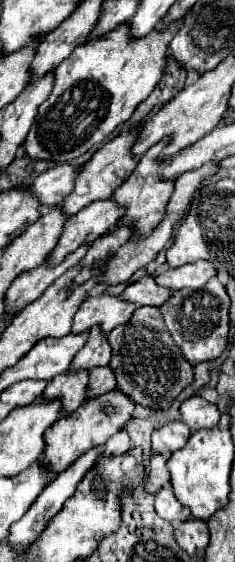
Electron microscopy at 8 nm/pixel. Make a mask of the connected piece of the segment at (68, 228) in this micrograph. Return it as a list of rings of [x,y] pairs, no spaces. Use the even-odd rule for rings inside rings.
[[[101,200],[89,204],[89,208],[81,210],[81,214],[75,214],[65,222],[59,242],[49,254],[47,264],[57,266],[81,244],[91,244],[97,238],[105,236],[107,230],[113,230],[117,226],[117,220],[123,212],[125,210],[121,210],[121,206],[117,206],[113,200]]]

